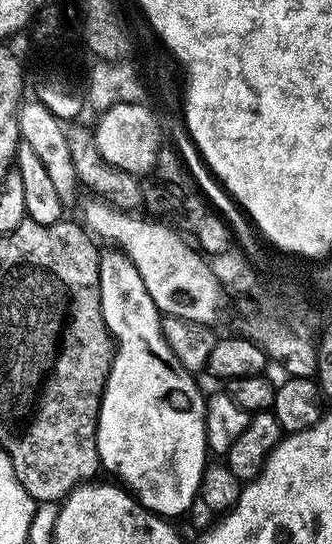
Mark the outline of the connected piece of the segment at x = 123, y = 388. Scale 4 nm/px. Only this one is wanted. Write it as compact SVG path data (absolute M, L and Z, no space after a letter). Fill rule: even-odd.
M129 261L124 262L123 272L118 275L117 272L107 272L107 269L100 270L99 282L101 283L101 309L105 317L105 325L111 331L111 338L115 340L115 355L113 365L110 369L110 375L106 381L106 388L103 390L102 404L99 406L98 417L98 455L100 466L121 479L119 480L132 495L138 500L143 507L149 509L155 515L161 515L166 519L174 519L183 514L198 498L201 477L207 466L209 452L207 450L207 434L205 433L205 413L206 396L201 393L194 377L194 374L187 371L180 363L180 359L170 349L163 336L163 325L161 322L161 312L153 305L153 297L149 297L149 293L141 289L138 275L135 274L135 266Z

